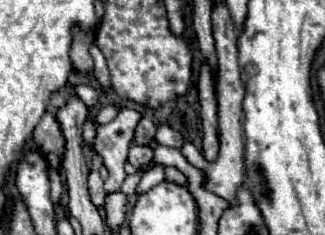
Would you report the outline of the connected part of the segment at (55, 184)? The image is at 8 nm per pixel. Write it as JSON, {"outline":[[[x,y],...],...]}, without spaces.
{"outline":[[[48,166],[47,172],[50,180],[50,194],[54,203],[60,203],[62,195],[62,179],[60,174],[51,166]]]}

